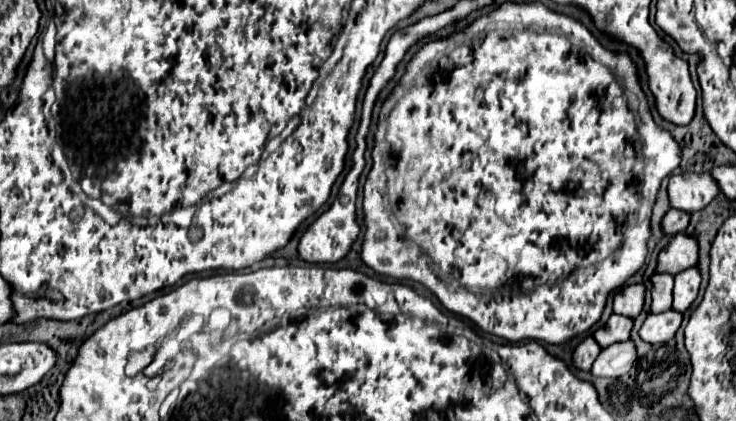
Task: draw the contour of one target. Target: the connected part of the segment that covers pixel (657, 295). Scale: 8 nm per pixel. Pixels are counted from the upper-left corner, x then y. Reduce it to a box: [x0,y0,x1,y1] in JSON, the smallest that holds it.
[651,273,673,313]

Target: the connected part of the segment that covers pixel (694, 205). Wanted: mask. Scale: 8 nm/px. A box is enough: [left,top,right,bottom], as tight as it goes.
[667,173,719,213]

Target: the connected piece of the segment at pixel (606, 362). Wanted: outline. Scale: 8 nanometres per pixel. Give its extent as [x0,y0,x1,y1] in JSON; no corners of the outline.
[591,341,637,377]

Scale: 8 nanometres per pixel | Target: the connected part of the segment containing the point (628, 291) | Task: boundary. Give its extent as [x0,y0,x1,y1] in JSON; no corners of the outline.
[615,283,645,319]

